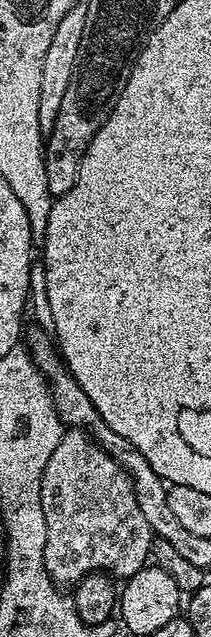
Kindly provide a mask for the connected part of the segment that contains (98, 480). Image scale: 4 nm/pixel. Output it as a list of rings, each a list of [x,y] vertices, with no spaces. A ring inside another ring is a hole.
[[[66,427],[59,438],[59,446],[55,446],[47,462],[47,470],[43,470],[43,518],[47,518],[43,562],[47,574],[58,586],[75,586],[92,572],[108,572],[114,578],[128,578],[150,563],[155,533],[147,518],[143,518],[139,502],[135,502],[131,478],[86,429]]]

